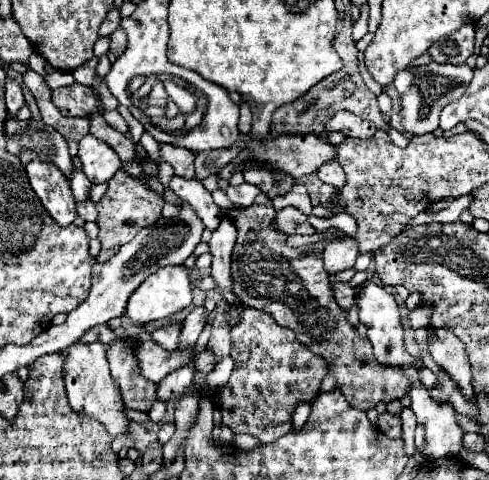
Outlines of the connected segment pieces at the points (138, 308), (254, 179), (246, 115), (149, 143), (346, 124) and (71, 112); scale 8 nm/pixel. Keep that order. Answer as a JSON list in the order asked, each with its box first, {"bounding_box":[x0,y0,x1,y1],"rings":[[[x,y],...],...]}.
[{"bounding_box":[127,265,191,325],"rings":[[[175,265],[175,267],[163,267],[157,269],[157,273],[151,273],[151,277],[147,277],[139,289],[135,289],[135,293],[129,297],[127,303],[127,315],[143,325],[155,319],[163,319],[169,317],[185,307],[191,305],[191,281],[189,281],[189,271],[183,265]]]},{"bounding_box":[243,169,273,193],"rings":[[[247,169],[243,175],[245,175],[245,181],[251,185],[257,185],[261,189],[261,193],[269,193],[273,189],[271,173],[267,173],[263,169]]]},{"bounding_box":[239,101,251,133],"rings":[[[243,101],[243,103],[239,105],[239,109],[241,109],[239,131],[241,131],[241,133],[249,133],[249,129],[251,129],[251,111],[249,111],[249,105]]]},{"bounding_box":[140,131,162,162],"rings":[[[147,131],[141,135],[140,142],[144,149],[155,159],[156,162],[162,162],[159,151],[159,143]]]},{"bounding_box":[327,113,377,139],"rings":[[[337,113],[329,123],[327,123],[329,131],[341,131],[347,137],[357,137],[357,139],[371,139],[377,131],[375,125],[371,125],[371,121],[363,121],[361,117],[355,117],[351,113]]]},{"bounding_box":[53,83,97,117],"rings":[[[79,83],[53,89],[53,103],[67,117],[87,117],[91,111],[97,111],[93,89]]]}]

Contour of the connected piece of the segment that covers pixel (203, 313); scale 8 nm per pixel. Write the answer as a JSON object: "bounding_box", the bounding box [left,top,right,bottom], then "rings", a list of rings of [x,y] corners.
{"bounding_box":[179,307,207,349],"rings":[[[193,307],[191,313],[185,317],[183,321],[183,329],[181,329],[181,339],[179,339],[179,349],[185,347],[193,347],[197,343],[199,333],[203,331],[207,323],[207,309],[205,307]]]}

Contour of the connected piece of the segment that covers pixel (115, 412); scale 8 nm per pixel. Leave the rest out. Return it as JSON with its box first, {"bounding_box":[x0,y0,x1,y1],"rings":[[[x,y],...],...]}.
{"bounding_box":[63,343,127,437],"rings":[[[73,343],[63,351],[65,357],[65,389],[69,397],[69,405],[97,421],[101,421],[107,431],[113,437],[119,437],[127,433],[127,417],[123,413],[123,403],[119,401],[119,389],[115,387],[115,381],[111,379],[107,357],[105,357],[105,345],[103,343]]]}

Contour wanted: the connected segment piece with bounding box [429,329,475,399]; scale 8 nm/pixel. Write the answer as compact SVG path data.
M431 329L429 331L429 353L437 365L441 365L451 379L459 385L463 397L473 399L471 385L471 363L465 351L465 345L449 329Z

